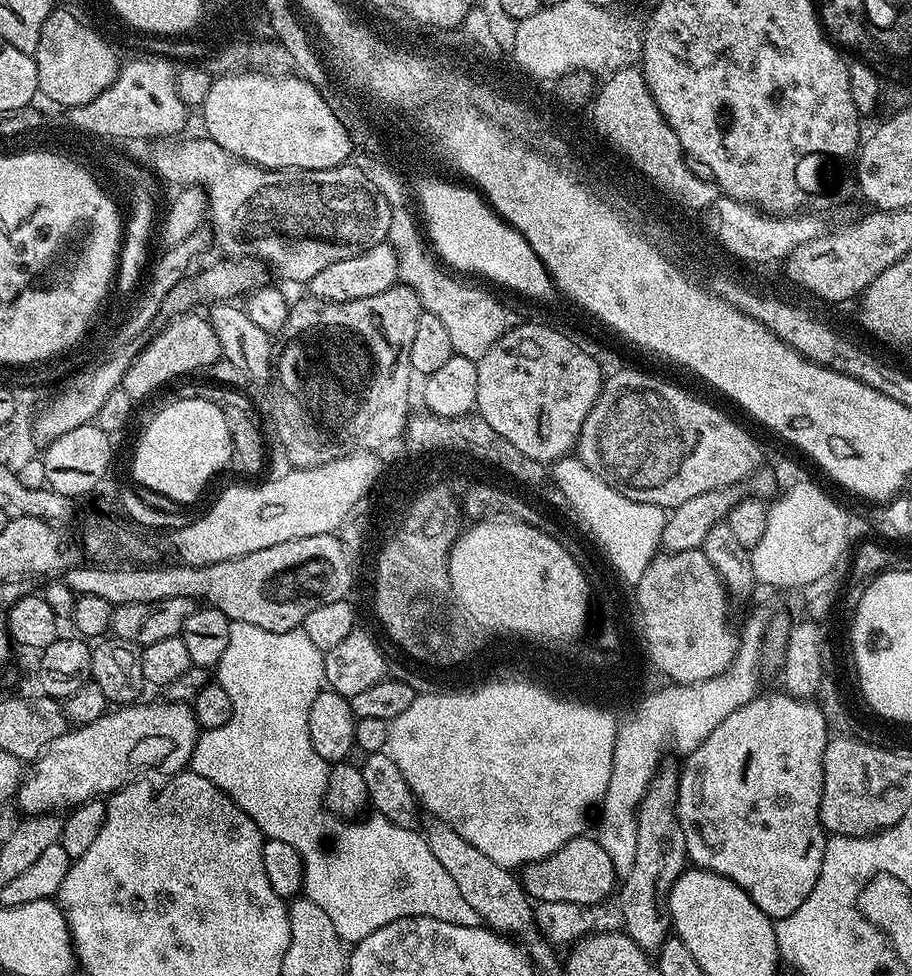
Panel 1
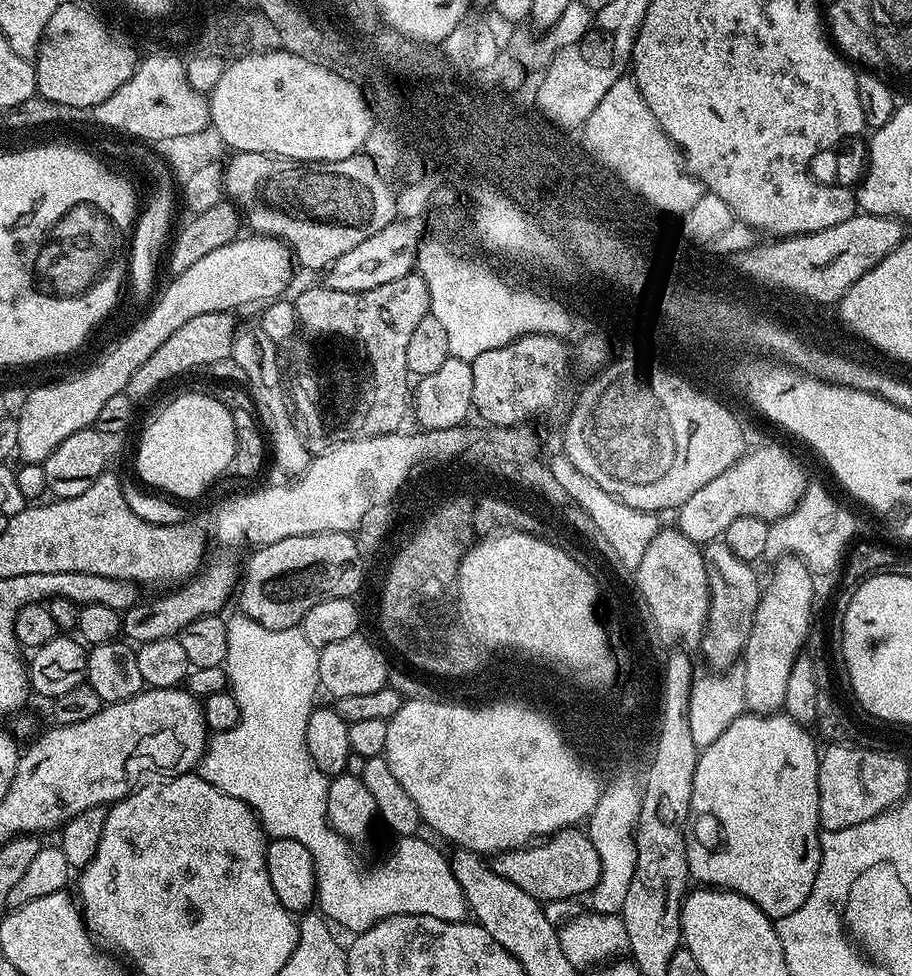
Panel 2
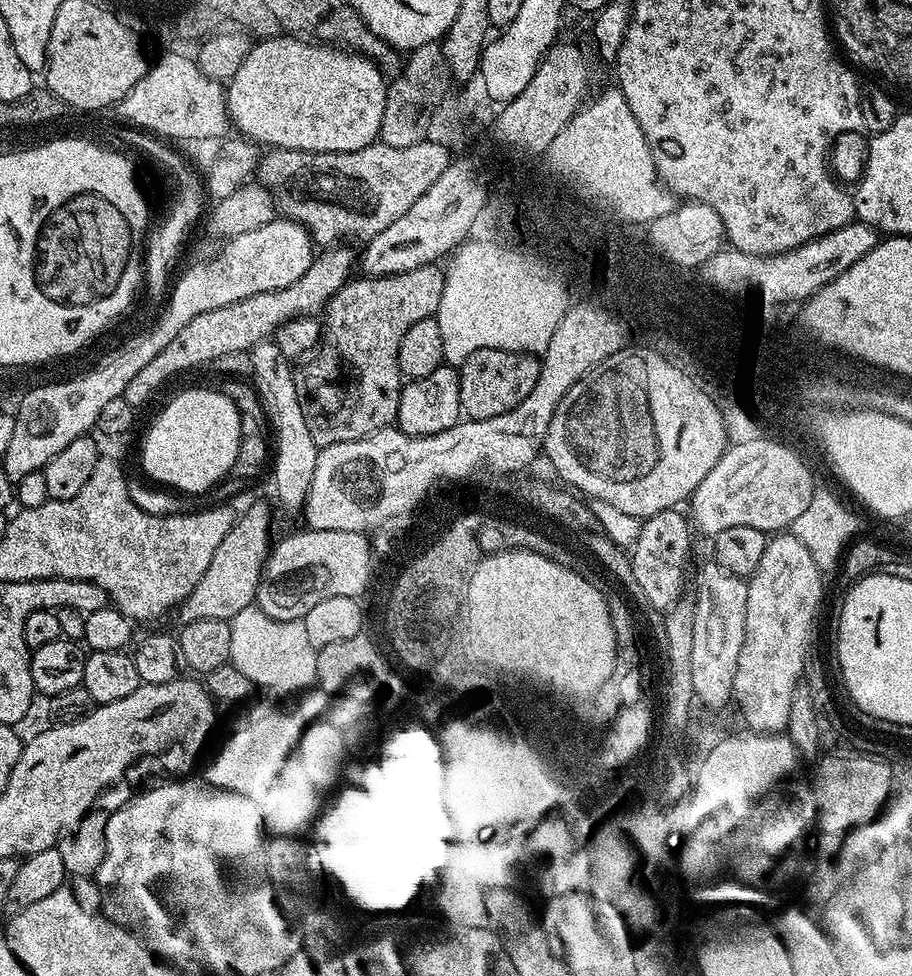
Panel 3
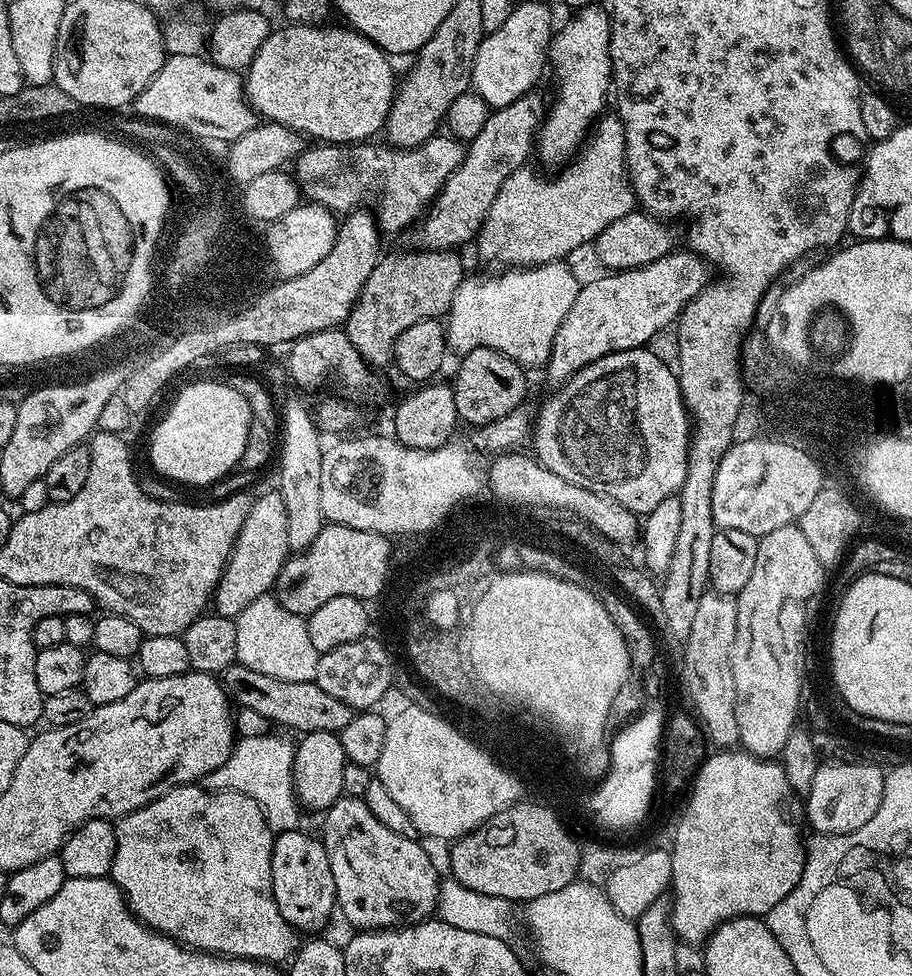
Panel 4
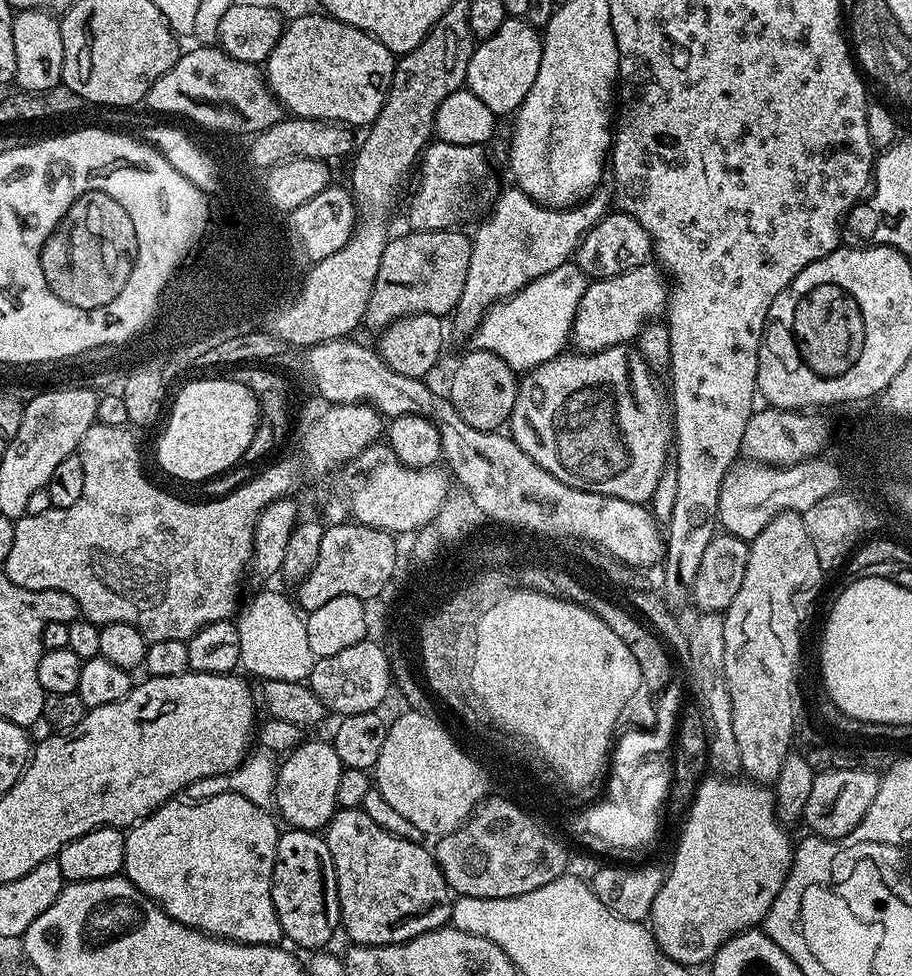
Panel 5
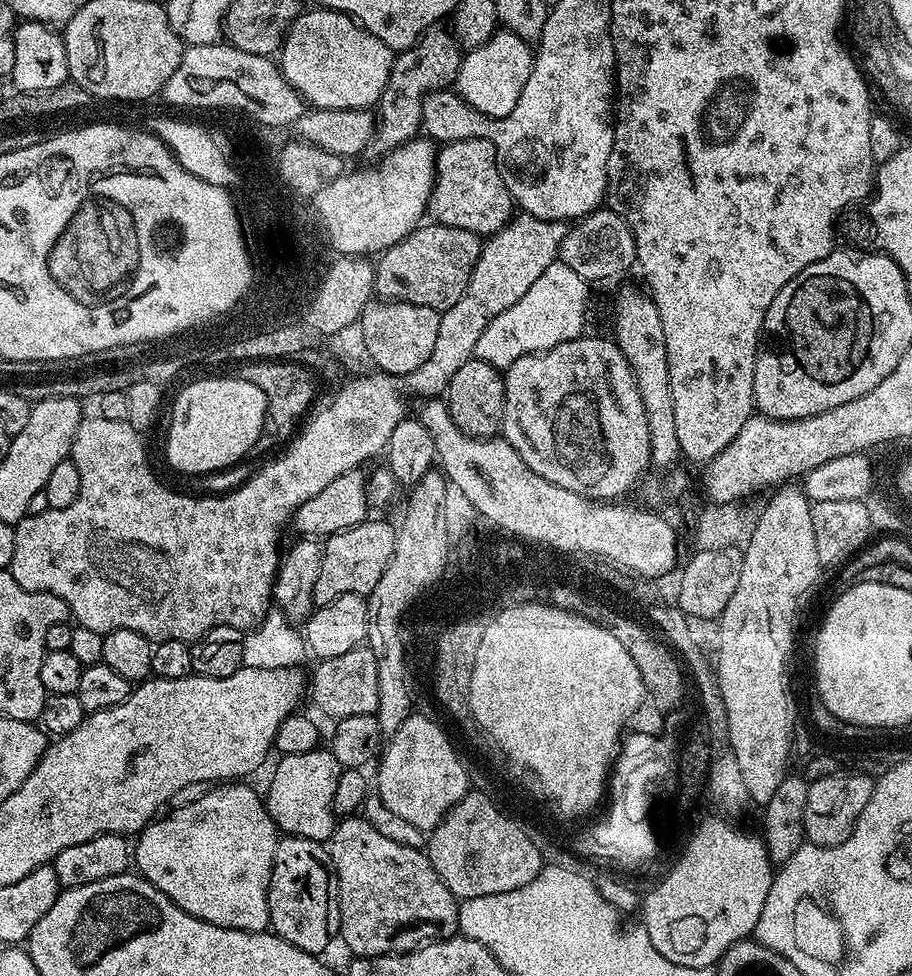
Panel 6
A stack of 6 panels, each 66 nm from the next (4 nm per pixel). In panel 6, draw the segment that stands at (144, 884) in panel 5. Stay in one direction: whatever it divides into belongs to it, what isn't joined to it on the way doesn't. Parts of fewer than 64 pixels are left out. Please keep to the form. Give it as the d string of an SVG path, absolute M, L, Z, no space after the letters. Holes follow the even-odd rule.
M224 782L209 787L190 806L171 809L168 817L146 825L134 840L134 868L145 880L162 890L186 914L214 926L263 932L268 923L268 883L274 862L278 829L270 818L267 803L244 782Z

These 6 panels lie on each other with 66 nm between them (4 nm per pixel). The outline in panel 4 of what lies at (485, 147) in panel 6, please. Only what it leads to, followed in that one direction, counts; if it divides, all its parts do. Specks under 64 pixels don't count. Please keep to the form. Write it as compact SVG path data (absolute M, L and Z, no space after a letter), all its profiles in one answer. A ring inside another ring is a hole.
M445 135L431 136L417 148L379 148L376 142L361 142L355 146L326 143L310 146L294 161L294 179L311 203L321 204L333 214L357 211L361 207L360 200L366 199L371 192L380 191L374 215L381 233L403 233L423 217L440 195L444 183L464 161L465 145L451 135Z

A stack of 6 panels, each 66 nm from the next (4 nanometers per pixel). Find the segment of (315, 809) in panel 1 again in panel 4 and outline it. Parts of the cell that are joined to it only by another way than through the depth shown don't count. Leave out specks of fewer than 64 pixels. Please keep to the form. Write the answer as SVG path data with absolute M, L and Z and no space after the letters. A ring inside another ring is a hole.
M275 595L254 598L242 614L235 617L238 630L237 661L250 670L258 670L258 674L270 674L274 678L282 678L290 682L306 682L315 680L320 653L314 650L314 642L310 642L310 630L305 617L290 614L286 606L276 601ZM276 734L237 739L230 758L222 767L214 770L211 776L204 777L203 787L246 794L254 803L260 805L268 827L273 833L295 832L301 827L301 809L294 803L292 787L292 763L295 753L293 741L290 742L286 737Z

